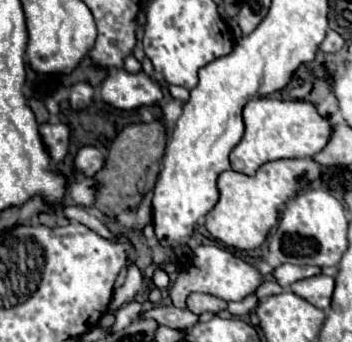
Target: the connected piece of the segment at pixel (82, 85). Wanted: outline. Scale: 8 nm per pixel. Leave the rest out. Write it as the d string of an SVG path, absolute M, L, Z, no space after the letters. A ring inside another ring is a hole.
M77 82L69 90L69 104L73 110L83 110L91 104L93 96L95 96L95 90L87 82Z

